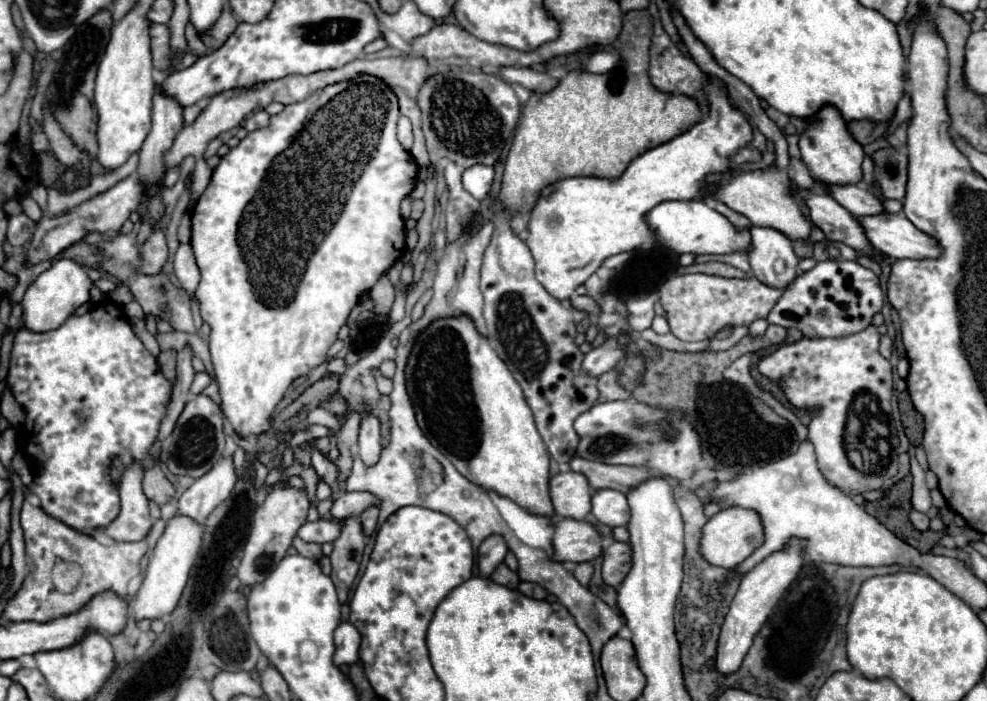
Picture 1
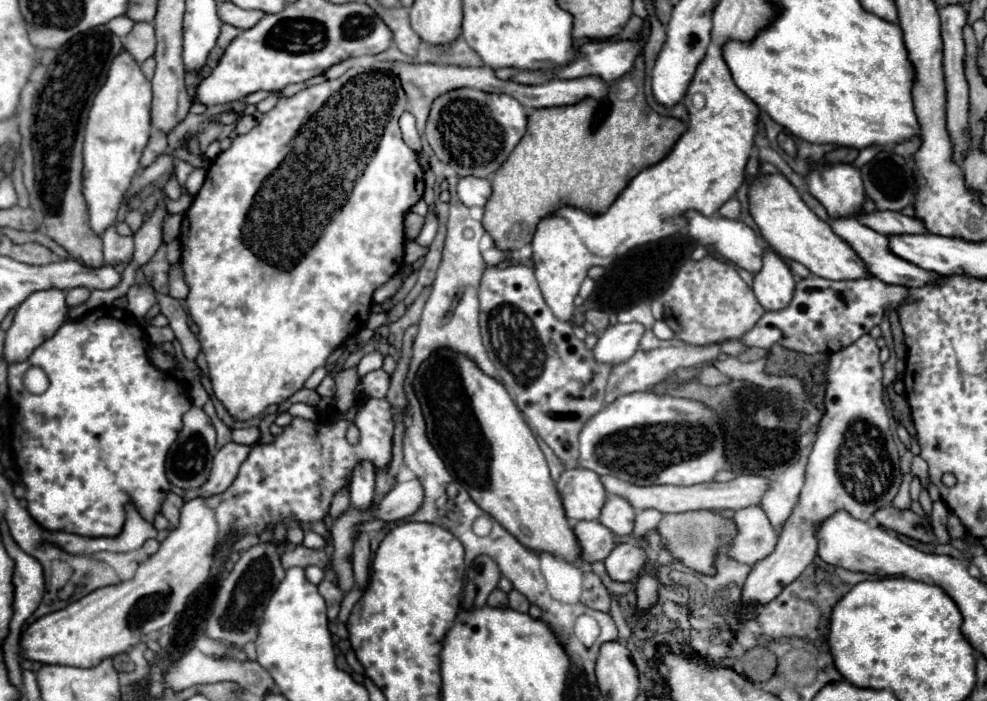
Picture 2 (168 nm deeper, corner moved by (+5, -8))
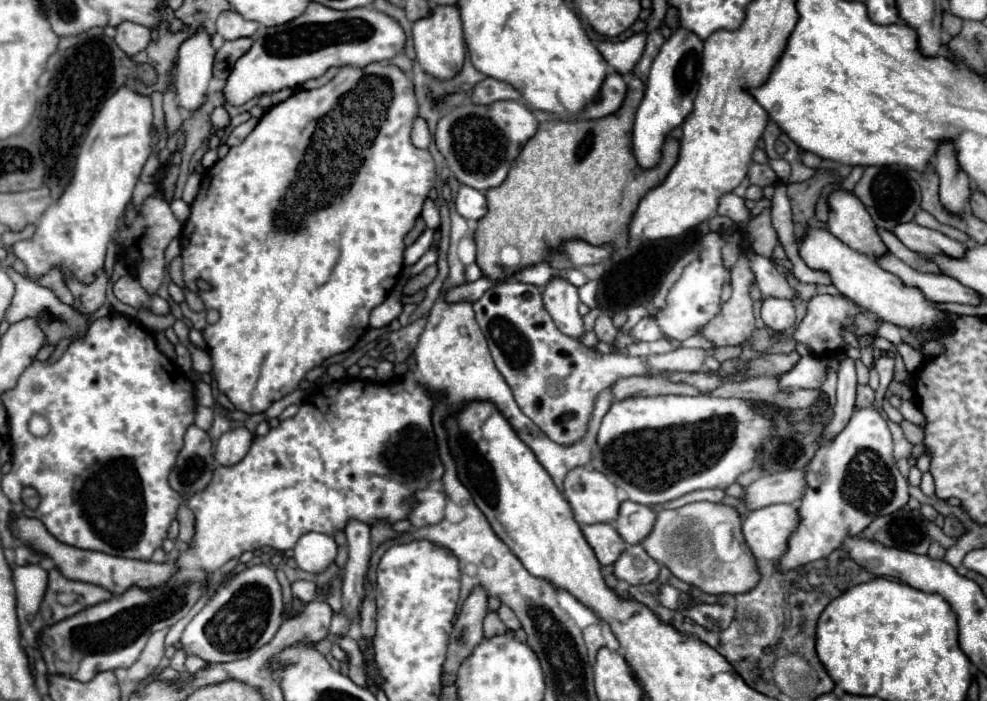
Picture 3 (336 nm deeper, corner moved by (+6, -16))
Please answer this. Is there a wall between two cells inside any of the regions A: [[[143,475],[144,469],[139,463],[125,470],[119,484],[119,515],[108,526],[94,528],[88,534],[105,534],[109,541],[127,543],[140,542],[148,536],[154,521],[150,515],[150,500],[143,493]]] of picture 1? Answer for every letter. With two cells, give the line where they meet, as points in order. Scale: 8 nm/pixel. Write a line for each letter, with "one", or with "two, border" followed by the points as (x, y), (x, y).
A: one

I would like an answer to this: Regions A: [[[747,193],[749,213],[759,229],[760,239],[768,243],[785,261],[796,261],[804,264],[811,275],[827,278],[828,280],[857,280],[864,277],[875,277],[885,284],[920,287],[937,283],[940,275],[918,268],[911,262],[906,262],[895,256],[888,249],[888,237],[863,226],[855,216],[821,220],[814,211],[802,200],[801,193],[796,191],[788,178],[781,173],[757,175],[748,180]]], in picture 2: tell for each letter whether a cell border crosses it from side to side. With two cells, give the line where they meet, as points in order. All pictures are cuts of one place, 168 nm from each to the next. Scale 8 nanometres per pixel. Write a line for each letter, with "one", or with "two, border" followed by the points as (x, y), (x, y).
A: two, border (828, 220), (829, 227), (849, 246), (871, 276)

